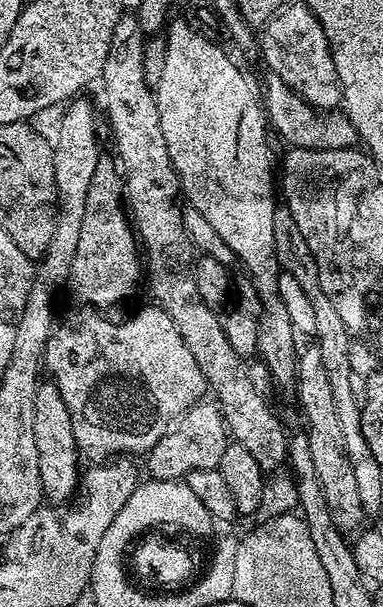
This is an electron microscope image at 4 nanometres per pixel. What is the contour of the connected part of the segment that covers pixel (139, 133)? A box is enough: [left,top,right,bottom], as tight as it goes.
[101,16,288,472]

